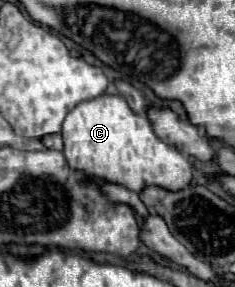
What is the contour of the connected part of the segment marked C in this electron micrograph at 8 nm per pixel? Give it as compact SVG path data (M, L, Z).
M103 94L99 98L77 104L63 122L65 158L69 168L81 170L91 178L121 184L133 192L145 186L159 186L171 192L183 190L191 182L191 164L175 148L161 142L145 114L135 114L123 96Z

